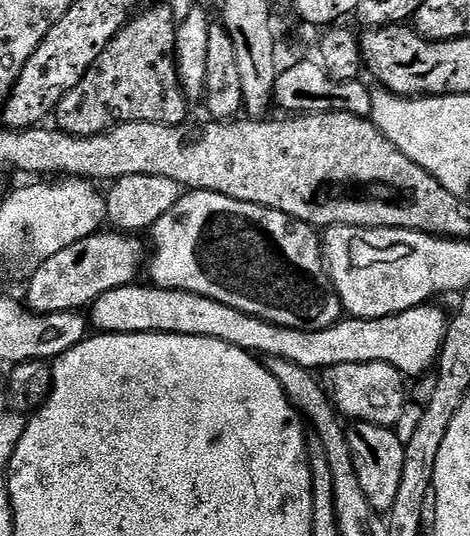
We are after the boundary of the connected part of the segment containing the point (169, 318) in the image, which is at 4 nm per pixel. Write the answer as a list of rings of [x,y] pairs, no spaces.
[[[134,282],[115,290],[107,290],[92,304],[91,324],[98,333],[166,332],[180,336],[215,338],[258,357],[275,356],[310,370],[332,370],[335,366],[383,362],[395,366],[395,370],[399,370],[402,376],[412,378],[423,375],[428,368],[430,371],[436,365],[447,327],[446,313],[441,313],[434,306],[422,306],[403,310],[387,318],[342,318],[326,328],[288,328],[253,317],[234,306],[224,305],[215,298],[181,289],[159,288],[149,282],[141,283]]]

